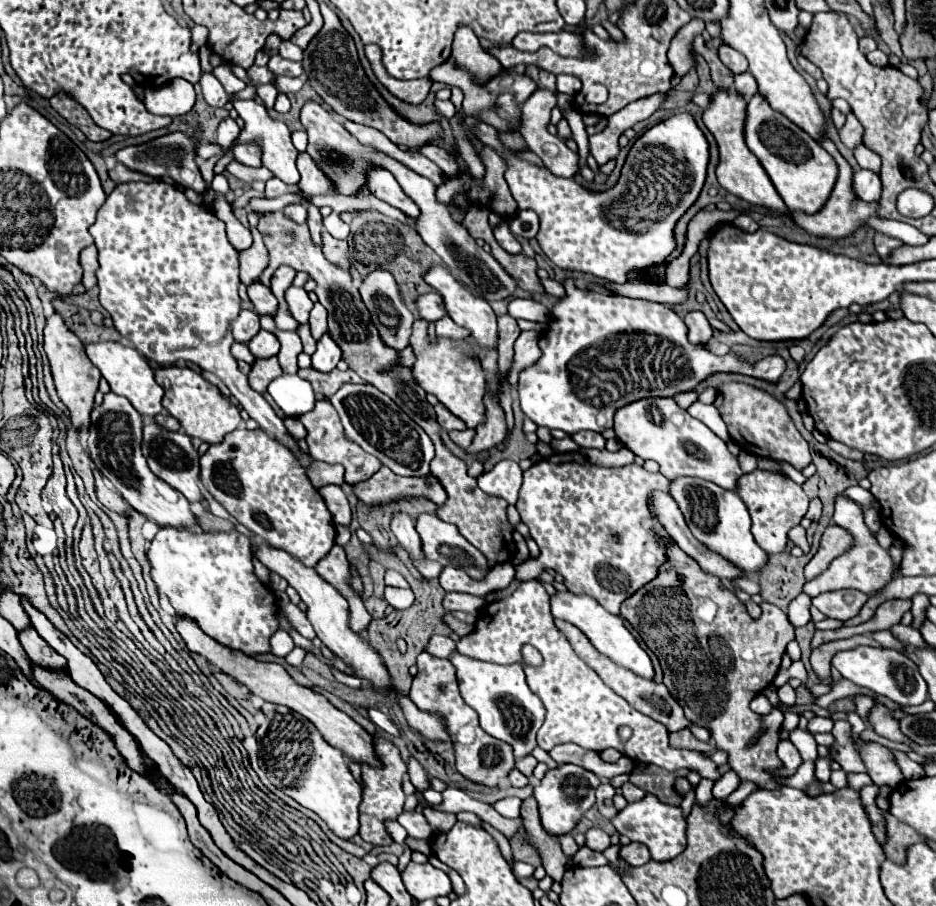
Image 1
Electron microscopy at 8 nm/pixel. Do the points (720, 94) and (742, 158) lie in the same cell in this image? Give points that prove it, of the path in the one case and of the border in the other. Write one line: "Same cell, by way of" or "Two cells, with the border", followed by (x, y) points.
Same cell, by way of (730, 147)

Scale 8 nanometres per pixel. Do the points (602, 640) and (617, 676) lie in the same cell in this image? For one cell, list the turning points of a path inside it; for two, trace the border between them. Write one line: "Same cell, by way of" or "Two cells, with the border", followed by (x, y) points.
Two cells, with the border (568, 622), (568, 624), (573, 624), (581, 629), (599, 653), (612, 659), (615, 663), (628, 668), (633, 673), (641, 675), (645, 679), (653, 680)

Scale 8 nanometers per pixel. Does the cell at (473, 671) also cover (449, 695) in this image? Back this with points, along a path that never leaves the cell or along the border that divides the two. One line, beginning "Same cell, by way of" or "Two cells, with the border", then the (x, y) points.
Two cells, with the border (450, 659), (456, 669), (456, 678), (463, 701), (477, 712), (479, 725), (488, 734)

